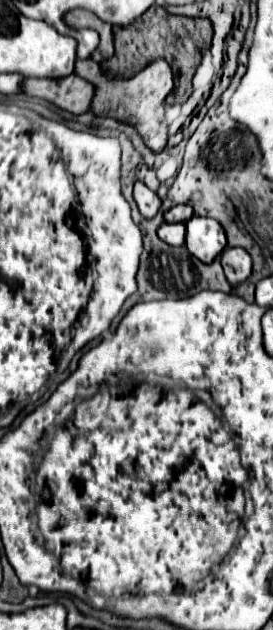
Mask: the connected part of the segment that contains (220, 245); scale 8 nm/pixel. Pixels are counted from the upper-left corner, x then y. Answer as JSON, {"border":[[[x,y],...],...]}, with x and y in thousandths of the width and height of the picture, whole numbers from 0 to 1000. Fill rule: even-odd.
{"border":[[[711,343],[681,352],[681,394],[733,416],[769,419],[828,394],[828,371],[799,352]]]}

